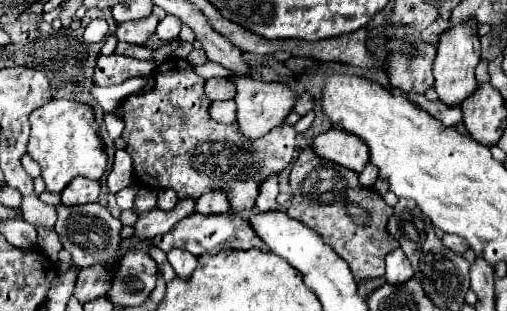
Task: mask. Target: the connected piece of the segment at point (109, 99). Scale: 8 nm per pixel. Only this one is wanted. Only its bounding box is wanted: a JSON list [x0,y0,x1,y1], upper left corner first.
[93,77,145,113]

